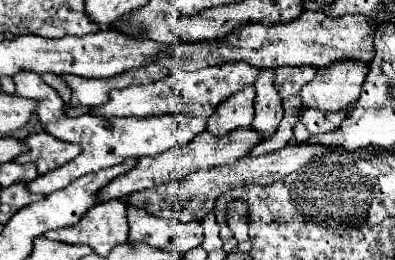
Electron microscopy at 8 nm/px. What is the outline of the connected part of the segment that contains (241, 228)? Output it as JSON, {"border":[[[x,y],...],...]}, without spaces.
{"border":[[[238,200],[230,202],[230,206],[228,206],[228,222],[230,222],[230,230],[232,230],[232,234],[234,234],[234,238],[238,242],[246,242],[249,238],[246,218],[248,218],[248,208]]]}

